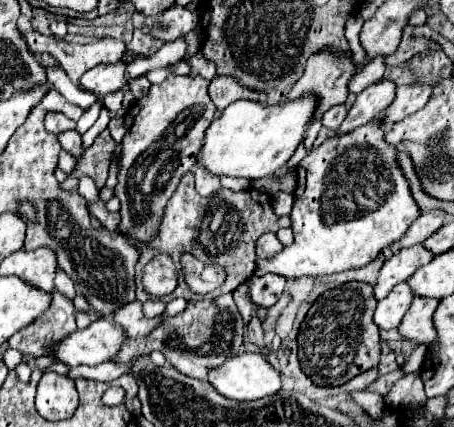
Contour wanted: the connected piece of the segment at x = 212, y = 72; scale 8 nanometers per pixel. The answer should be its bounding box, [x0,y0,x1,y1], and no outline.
[188,52,216,80]

